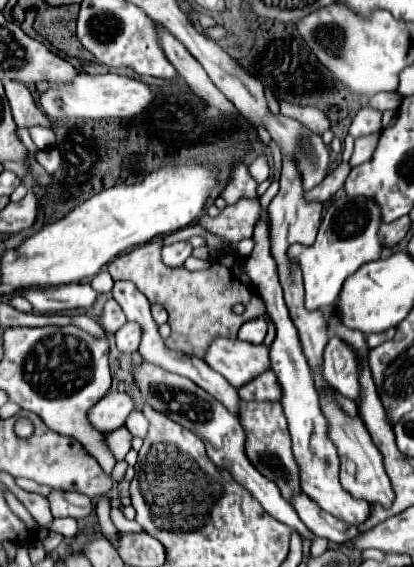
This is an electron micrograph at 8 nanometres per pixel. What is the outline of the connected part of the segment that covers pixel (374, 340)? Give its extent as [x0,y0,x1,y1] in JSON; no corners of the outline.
[367,328,397,348]

